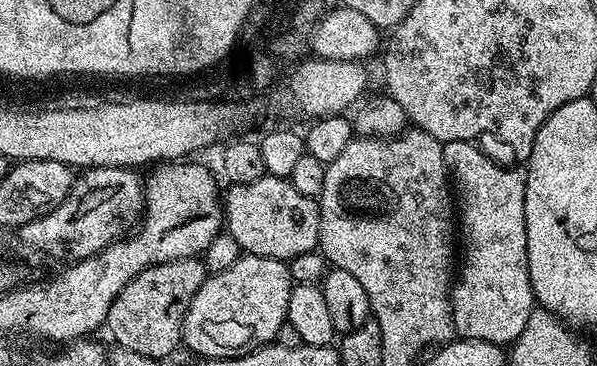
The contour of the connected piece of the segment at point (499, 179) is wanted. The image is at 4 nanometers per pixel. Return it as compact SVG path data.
M460 139L443 146L459 216L459 247L465 250L451 288L453 329L462 339L512 345L535 309L525 244L526 172L500 167L477 145Z

